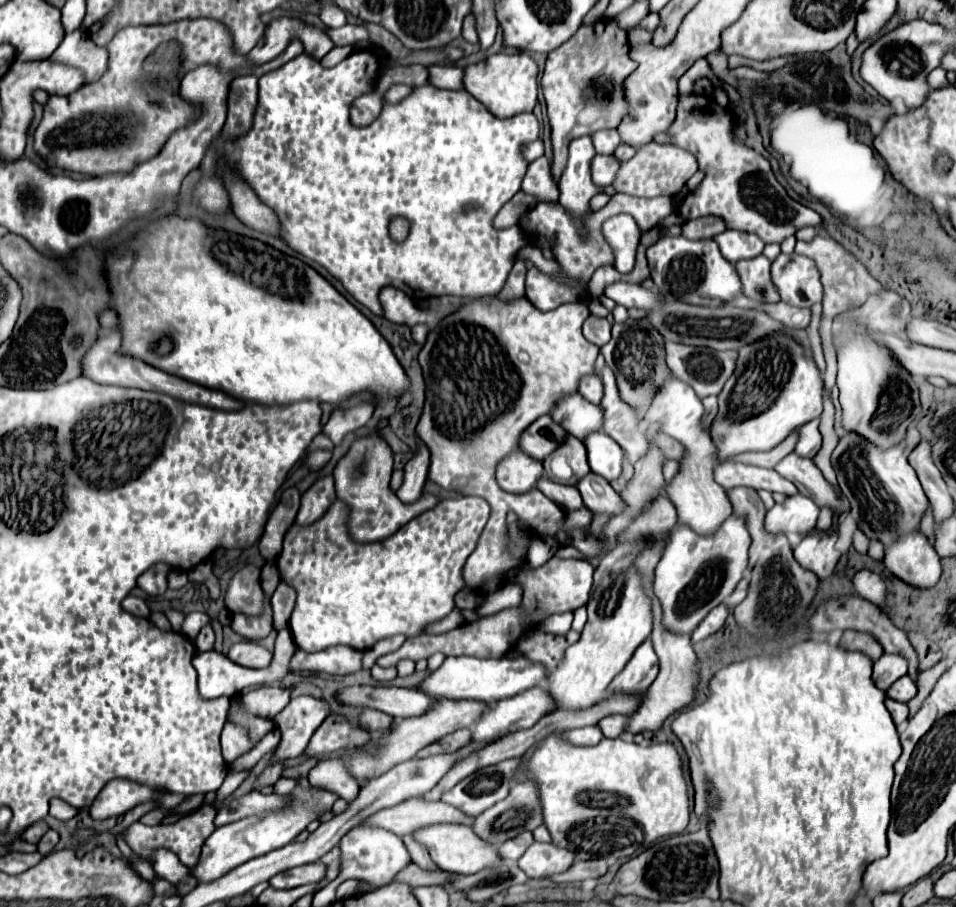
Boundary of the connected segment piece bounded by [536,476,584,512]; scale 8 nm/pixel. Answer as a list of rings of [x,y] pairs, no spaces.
[[[542,476],[536,484],[536,488],[546,496],[546,498],[552,498],[552,502],[556,502],[564,512],[568,510],[578,510],[582,508],[582,498],[580,498],[580,492],[574,488],[574,486],[562,486],[562,484],[556,484],[552,482],[550,478]]]

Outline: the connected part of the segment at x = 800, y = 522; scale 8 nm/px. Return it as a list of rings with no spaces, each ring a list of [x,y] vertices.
[[[796,494],[792,498],[786,498],[782,504],[776,504],[764,520],[764,530],[768,534],[810,534],[816,528],[818,518],[816,504],[810,498],[804,498],[802,494]]]

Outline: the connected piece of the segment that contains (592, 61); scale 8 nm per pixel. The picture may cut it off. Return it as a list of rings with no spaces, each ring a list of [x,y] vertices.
[[[598,20],[592,26],[582,26],[568,42],[564,42],[564,46],[548,54],[540,84],[544,90],[550,122],[554,152],[550,174],[554,182],[560,182],[564,172],[570,140],[598,130],[616,128],[624,118],[626,102],[622,94],[622,82],[630,72],[636,70],[636,62],[628,58],[628,50],[628,32],[618,28],[614,20]]]

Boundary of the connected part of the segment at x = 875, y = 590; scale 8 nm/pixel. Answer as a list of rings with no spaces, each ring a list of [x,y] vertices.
[[[858,570],[856,574],[854,574],[854,588],[856,588],[856,592],[864,598],[864,600],[870,600],[870,602],[874,602],[874,604],[882,604],[884,602],[884,596],[886,596],[886,582],[878,576],[878,574],[874,574],[874,572],[870,572],[870,570]]]

